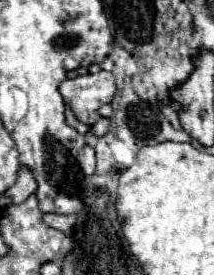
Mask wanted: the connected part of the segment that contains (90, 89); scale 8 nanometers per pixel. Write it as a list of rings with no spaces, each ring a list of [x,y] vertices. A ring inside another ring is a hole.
[[[97,72],[77,78],[67,78],[59,92],[65,104],[73,110],[75,118],[87,126],[93,126],[99,120],[99,106],[109,104],[115,94],[115,78],[111,72]]]

